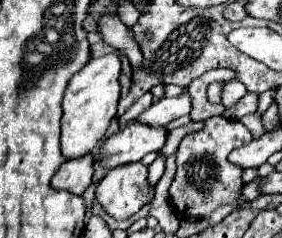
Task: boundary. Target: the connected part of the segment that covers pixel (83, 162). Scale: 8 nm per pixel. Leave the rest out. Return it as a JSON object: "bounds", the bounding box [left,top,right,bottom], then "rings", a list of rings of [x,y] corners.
{"bounds":[51,155,93,195],"rings":[[[91,155],[65,161],[59,171],[51,179],[53,189],[63,189],[75,195],[83,195],[83,191],[91,185],[93,177],[93,165],[91,165]]]}

